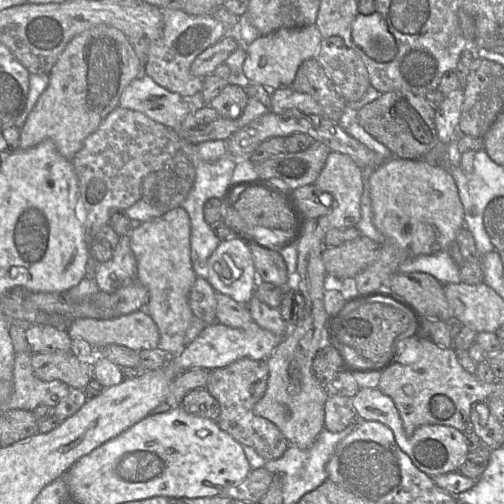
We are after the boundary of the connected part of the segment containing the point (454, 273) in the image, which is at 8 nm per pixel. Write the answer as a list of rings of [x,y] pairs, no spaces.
[[[447,250],[430,255],[420,255],[402,263],[398,272],[424,272],[436,278],[441,284],[460,283],[460,268],[453,261]]]

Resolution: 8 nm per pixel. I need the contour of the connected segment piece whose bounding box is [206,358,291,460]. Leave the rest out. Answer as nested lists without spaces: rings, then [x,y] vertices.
[[[243,358],[228,366],[210,370],[206,389],[219,404],[220,413],[216,420],[217,425],[237,442],[255,450],[265,460],[280,458],[291,445],[279,428],[266,418],[256,415],[253,411],[255,404],[264,396],[269,369],[266,360],[252,360]]]

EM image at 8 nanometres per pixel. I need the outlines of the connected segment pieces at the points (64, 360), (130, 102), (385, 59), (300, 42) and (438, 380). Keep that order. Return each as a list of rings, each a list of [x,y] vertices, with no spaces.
[[[72,352],[37,353],[31,362],[34,375],[45,382],[60,380],[83,390],[93,378],[93,364],[80,361]]]
[[[145,73],[124,89],[119,106],[139,111],[173,130],[179,129],[191,110],[181,95],[158,85]]]
[[[378,12],[358,14],[352,23],[351,35],[356,46],[375,62],[388,63],[397,54],[395,39]]]
[[[315,24],[302,28],[279,29],[261,35],[245,47],[243,72],[250,83],[260,84],[271,91],[281,87],[291,87],[299,66],[305,60],[316,58],[322,39]]]
[[[410,337],[398,344],[394,364],[381,373],[378,388],[393,400],[410,437],[422,425],[450,426],[462,433],[473,431],[471,406],[486,401],[497,389],[497,380],[485,383],[465,371],[454,348],[441,347],[423,337]]]

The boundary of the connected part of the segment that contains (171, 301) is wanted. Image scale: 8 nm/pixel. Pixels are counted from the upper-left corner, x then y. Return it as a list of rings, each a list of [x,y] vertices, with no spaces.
[[[177,207],[163,215],[143,222],[131,229],[130,245],[137,261],[137,281],[145,286],[149,292],[149,301],[145,306],[146,312],[158,327],[160,340],[158,348],[168,357],[181,353],[184,349],[184,337],[194,316],[189,306],[189,293],[197,279],[191,262],[191,224],[185,209]]]

